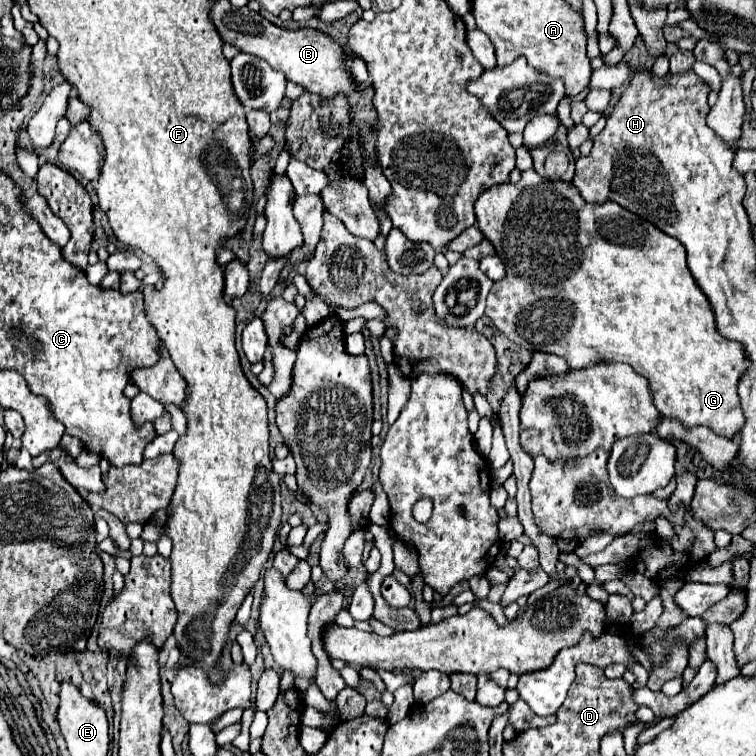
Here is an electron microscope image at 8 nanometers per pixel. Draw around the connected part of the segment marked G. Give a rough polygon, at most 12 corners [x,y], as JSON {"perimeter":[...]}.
{"perimeter":[[534,169],[476,225],[486,315],[732,439],[740,343],[684,245]]}

